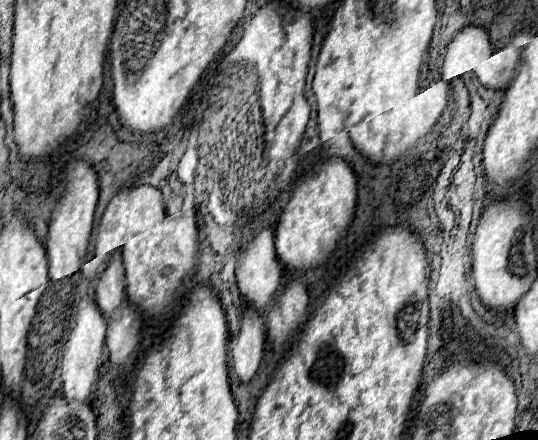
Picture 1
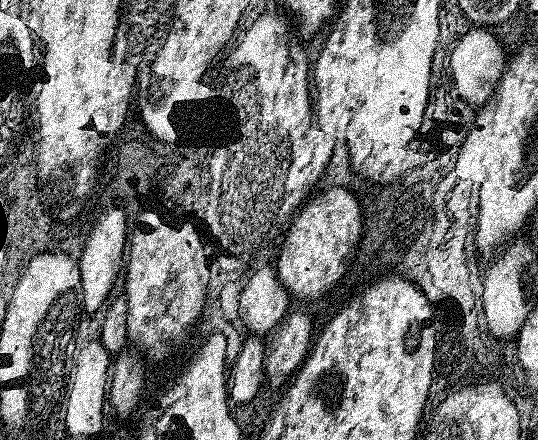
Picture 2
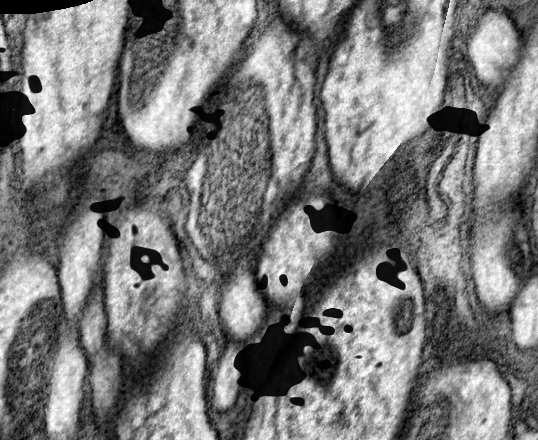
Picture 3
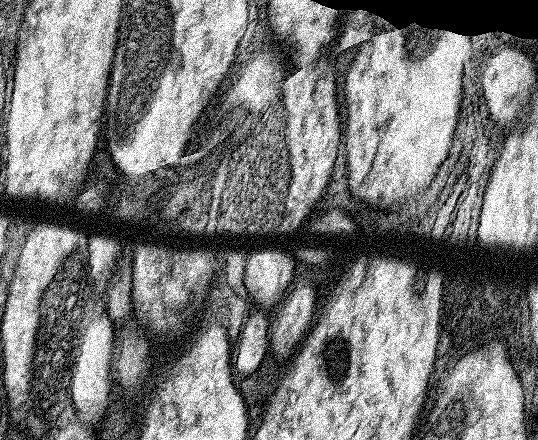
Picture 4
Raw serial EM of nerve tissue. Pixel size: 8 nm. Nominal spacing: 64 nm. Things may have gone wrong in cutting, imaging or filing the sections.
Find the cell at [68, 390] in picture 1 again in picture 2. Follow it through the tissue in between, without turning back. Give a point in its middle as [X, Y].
[84, 418]

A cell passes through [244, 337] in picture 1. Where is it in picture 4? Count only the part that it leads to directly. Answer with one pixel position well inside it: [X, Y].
[253, 346]

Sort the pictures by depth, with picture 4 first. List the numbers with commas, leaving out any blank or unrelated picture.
4, 2, 3, 1

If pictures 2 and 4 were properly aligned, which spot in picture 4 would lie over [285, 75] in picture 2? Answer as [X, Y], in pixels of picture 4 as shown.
[314, 91]

